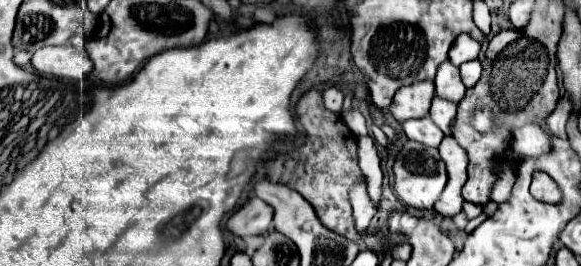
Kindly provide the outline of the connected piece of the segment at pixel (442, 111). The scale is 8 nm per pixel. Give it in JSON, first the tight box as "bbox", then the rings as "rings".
{"bbox":[431,96,457,136],"rings":[[[439,96],[433,98],[433,104],[431,104],[431,120],[443,130],[445,136],[451,134],[451,126],[453,126],[453,120],[455,120],[455,114],[457,114],[457,106],[449,100],[443,100]]]}

